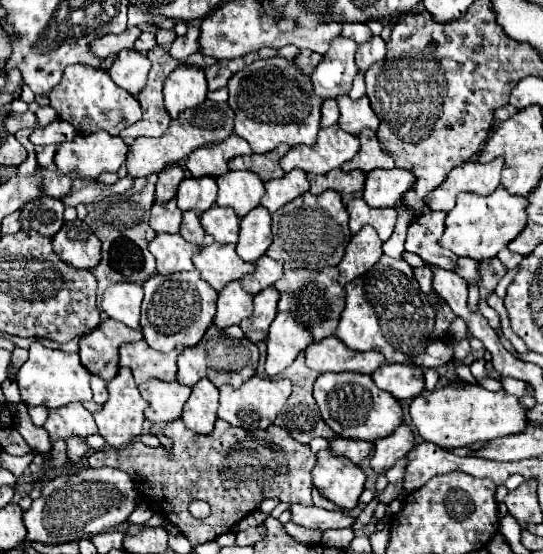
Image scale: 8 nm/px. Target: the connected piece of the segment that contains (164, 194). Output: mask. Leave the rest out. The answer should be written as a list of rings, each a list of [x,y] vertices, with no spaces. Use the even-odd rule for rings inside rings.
[[[169,166],[165,172],[159,172],[159,180],[157,180],[157,190],[155,190],[155,198],[159,204],[167,204],[171,198],[175,198],[177,186],[179,182],[185,178],[185,172],[181,166]]]

